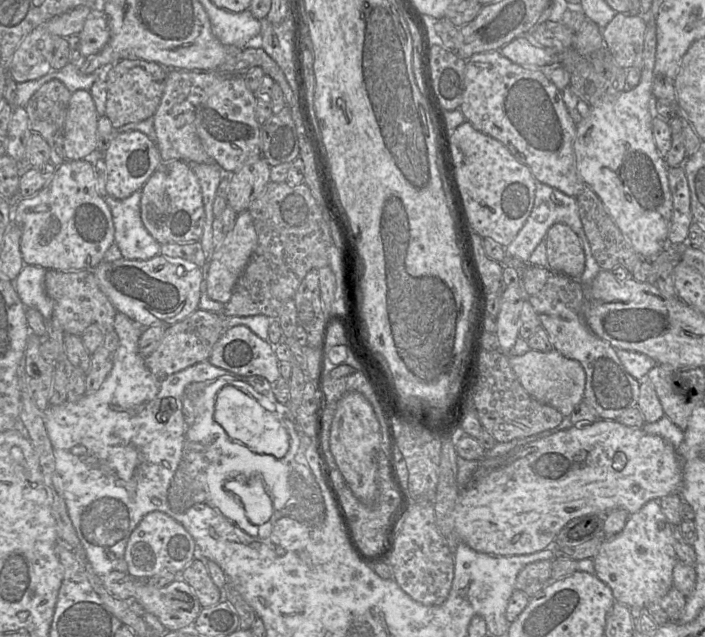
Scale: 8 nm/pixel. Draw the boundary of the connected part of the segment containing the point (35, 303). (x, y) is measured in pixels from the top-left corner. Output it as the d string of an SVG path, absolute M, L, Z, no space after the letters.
M24 265L16 279L16 292L26 308L38 310L45 321L52 318L53 303L48 297L44 279L47 269L40 266Z

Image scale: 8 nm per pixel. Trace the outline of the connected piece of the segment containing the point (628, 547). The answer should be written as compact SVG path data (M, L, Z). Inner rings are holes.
M650 500L638 512L631 514L621 533L604 539L593 561L595 575L610 587L616 602L644 609L662 598L673 587L673 569L678 559L673 547L673 525L663 514L659 500Z

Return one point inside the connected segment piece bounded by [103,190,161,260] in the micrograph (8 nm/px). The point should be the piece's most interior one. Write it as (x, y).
(134, 241)

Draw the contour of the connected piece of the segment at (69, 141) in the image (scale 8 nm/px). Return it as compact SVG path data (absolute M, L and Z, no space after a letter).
M89 90L73 92L64 123L63 153L66 160L84 159L98 148L98 118Z

